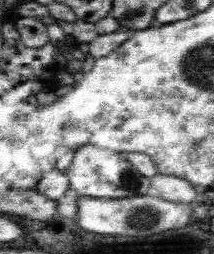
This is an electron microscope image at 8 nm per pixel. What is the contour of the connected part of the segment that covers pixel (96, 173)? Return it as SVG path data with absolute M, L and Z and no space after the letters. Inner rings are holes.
M95 146L80 148L68 167L68 178L71 189L78 198L90 199L123 199L148 195L152 178L143 176L121 153L109 152Z

